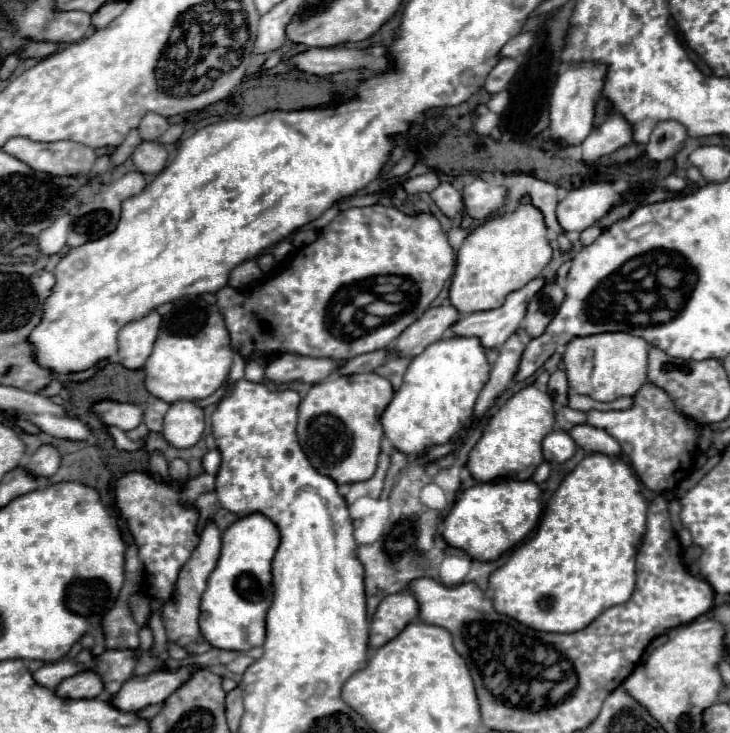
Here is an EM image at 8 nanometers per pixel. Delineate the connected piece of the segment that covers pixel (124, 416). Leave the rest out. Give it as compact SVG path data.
M100 402L92 408L108 426L116 426L124 432L134 430L142 422L142 410L136 404L120 404L120 402Z

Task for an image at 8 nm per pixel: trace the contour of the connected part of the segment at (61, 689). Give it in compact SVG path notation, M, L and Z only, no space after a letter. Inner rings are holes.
M86 670L86 672L66 678L54 692L60 698L78 700L78 698L98 698L102 694L102 690L104 690L104 684L98 678L98 674L94 674L92 670Z

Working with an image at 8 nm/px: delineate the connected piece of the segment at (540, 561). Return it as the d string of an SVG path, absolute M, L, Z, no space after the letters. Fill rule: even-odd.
M606 454L586 456L548 500L538 532L520 544L504 566L490 574L494 610L540 632L570 634L586 628L604 610L624 604L634 592L634 562L646 532L646 508L648 504L640 494L640 482L622 458Z

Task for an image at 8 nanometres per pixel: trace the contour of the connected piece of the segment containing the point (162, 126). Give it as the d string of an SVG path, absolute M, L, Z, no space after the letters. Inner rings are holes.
M146 114L138 126L142 140L158 140L168 130L168 120L160 114Z

